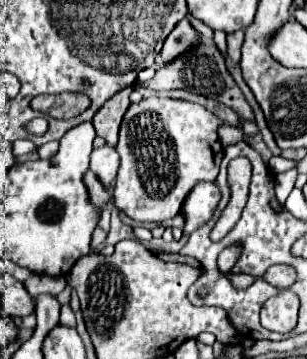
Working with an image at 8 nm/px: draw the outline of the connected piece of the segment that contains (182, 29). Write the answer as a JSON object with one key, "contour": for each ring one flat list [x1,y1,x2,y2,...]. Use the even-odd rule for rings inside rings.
{"contour":[[179,21,179,25,165,39,165,45,159,53,161,65,169,65,169,61,175,61,177,57,181,57,181,53,189,53,189,49,193,49,197,41,201,41,201,35,191,27,191,21]]}

